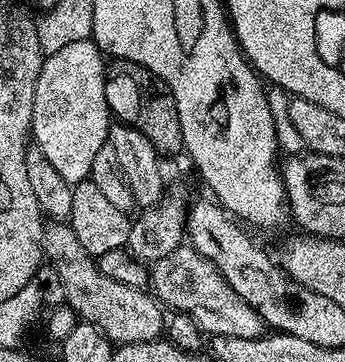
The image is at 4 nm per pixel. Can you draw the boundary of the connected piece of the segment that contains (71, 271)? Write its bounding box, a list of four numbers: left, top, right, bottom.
[42,220,165,346]

